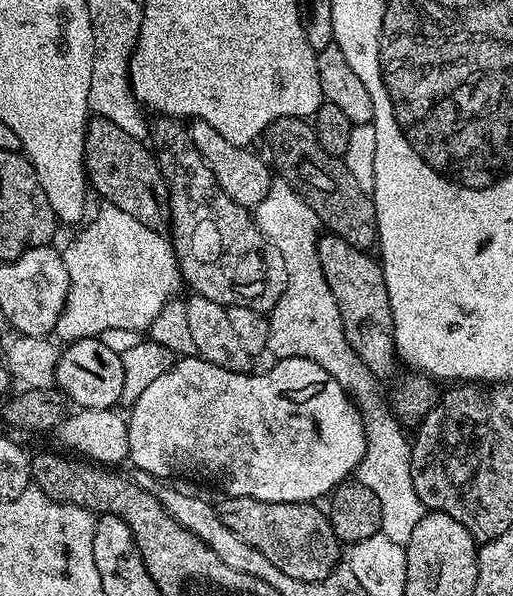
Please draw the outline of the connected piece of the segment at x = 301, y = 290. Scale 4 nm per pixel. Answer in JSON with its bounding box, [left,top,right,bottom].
[254,179,426,545]

